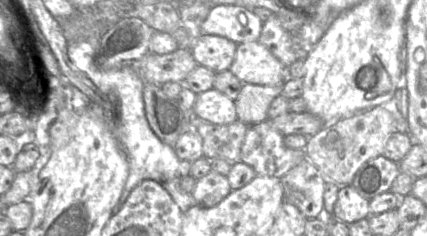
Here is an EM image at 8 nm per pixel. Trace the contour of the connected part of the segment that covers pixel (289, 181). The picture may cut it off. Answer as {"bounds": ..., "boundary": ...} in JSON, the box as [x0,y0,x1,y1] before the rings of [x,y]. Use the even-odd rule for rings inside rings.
{"bounds":[280,160,326,220],"boundary":[[[306,160],[293,167],[280,180],[285,203],[295,206],[308,220],[321,215],[326,182],[316,166]]]}

